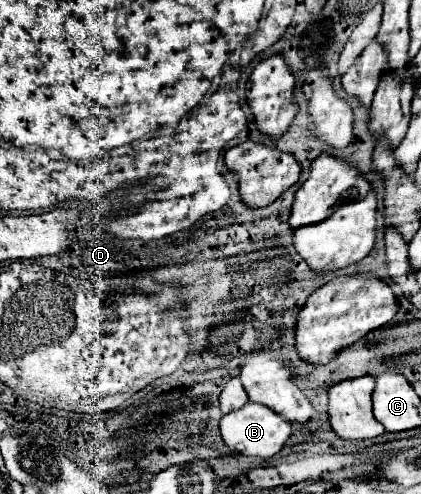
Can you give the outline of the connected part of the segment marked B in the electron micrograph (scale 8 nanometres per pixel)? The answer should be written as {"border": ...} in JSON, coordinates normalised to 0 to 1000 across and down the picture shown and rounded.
{"border":[[[589,812],[565,832],[551,832],[523,848],[523,877],[527,877],[532,897],[551,913],[575,917],[575,921],[618,925],[618,929],[641,929],[675,905],[679,889],[694,877],[694,856],[679,852],[675,844],[660,844],[660,836],[651,836],[646,828],[632,828],[627,820]]]}

